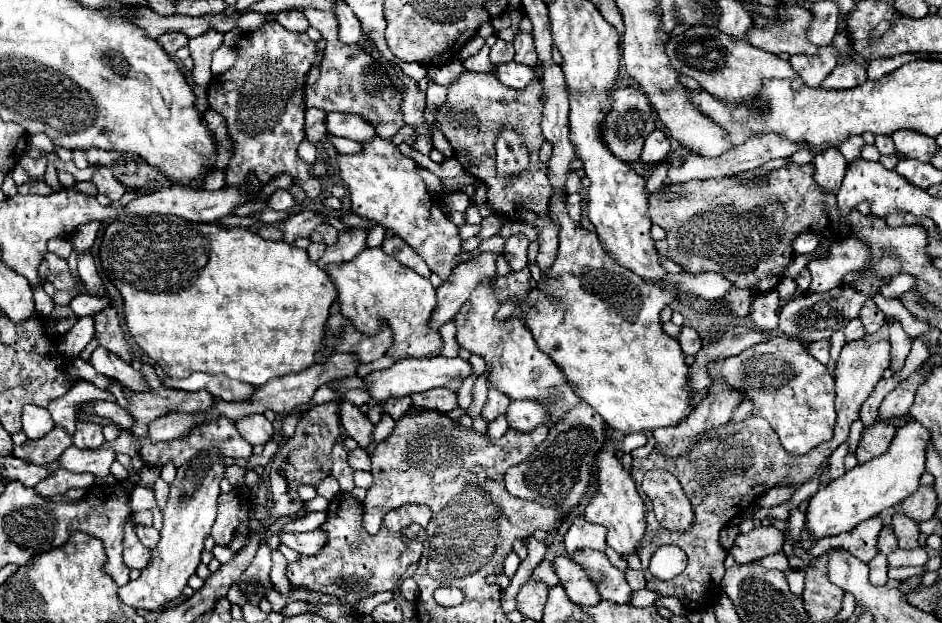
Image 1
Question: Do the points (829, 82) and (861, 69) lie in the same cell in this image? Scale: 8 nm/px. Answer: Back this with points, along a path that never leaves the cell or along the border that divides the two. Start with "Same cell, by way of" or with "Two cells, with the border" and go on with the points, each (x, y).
Same cell, by way of (843, 69)

